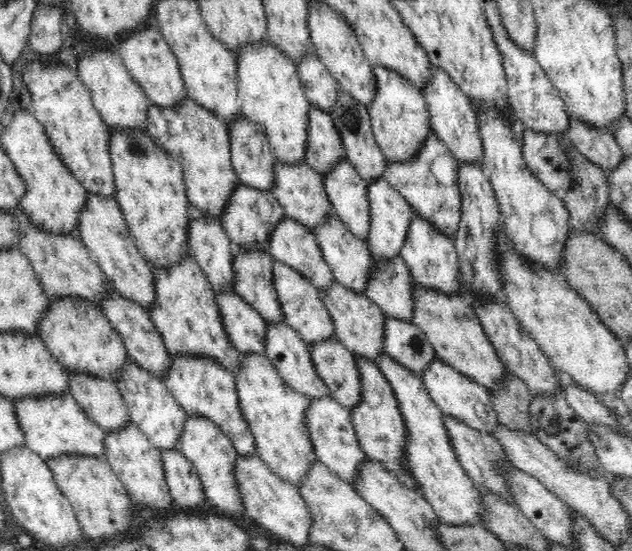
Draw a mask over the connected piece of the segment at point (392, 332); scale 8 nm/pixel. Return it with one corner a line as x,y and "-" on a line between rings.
385,314
383,350
405,368
421,375
436,356
427,335
413,322
391,318

